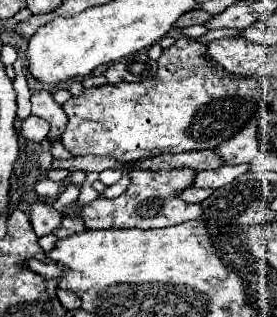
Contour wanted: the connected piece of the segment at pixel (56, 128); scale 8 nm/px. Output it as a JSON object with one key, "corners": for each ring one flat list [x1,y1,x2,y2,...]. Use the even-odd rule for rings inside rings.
{"corners":[[33,91,31,103,33,103,31,113,37,115,37,117,47,119,51,123,51,131,49,131,47,139,57,141,59,135,63,133,65,125,67,125,67,115,61,109,61,105,57,105,55,99,51,97,51,93,47,93,47,91]]}

